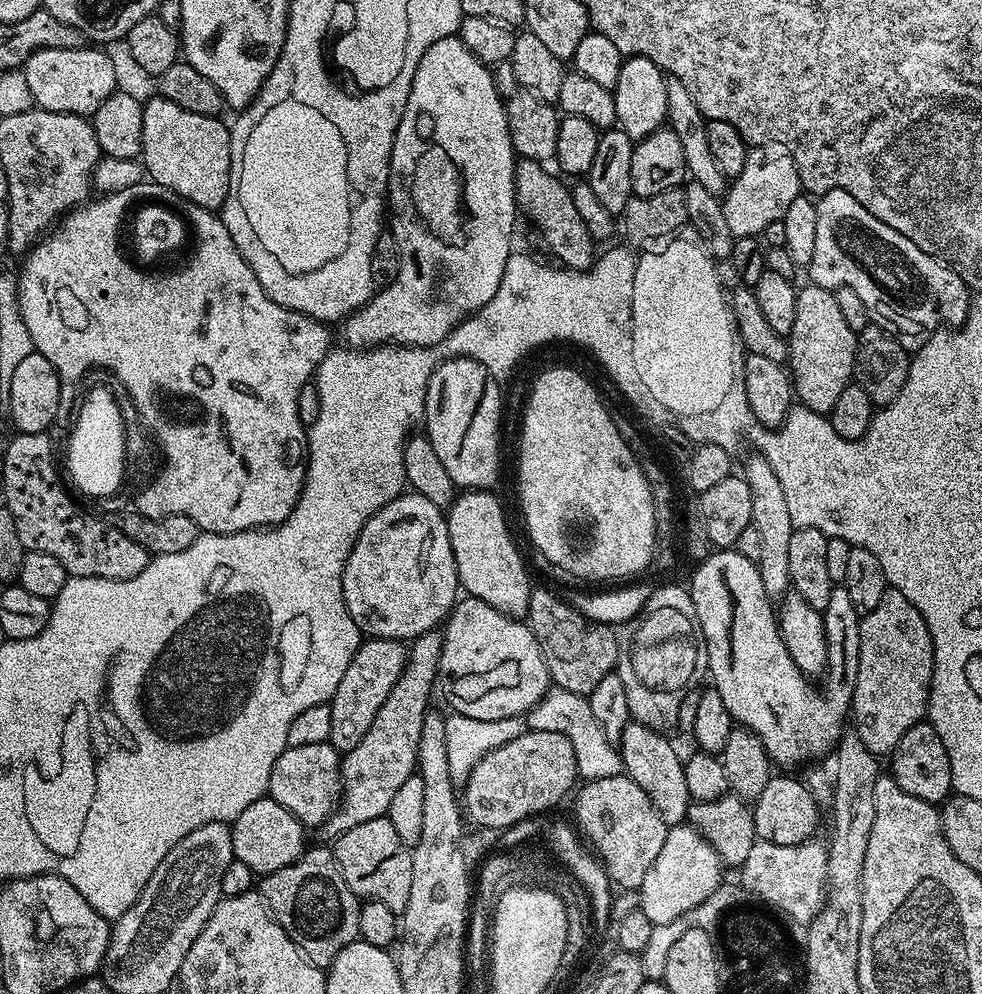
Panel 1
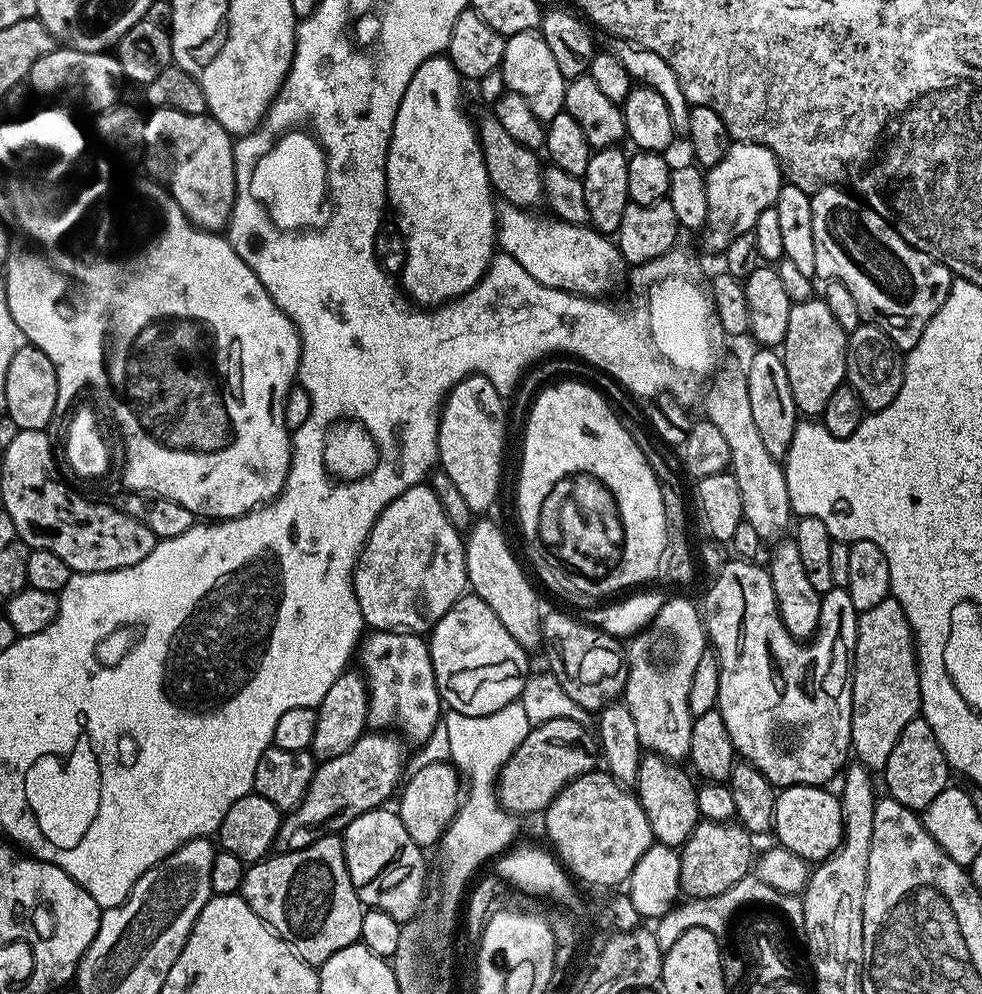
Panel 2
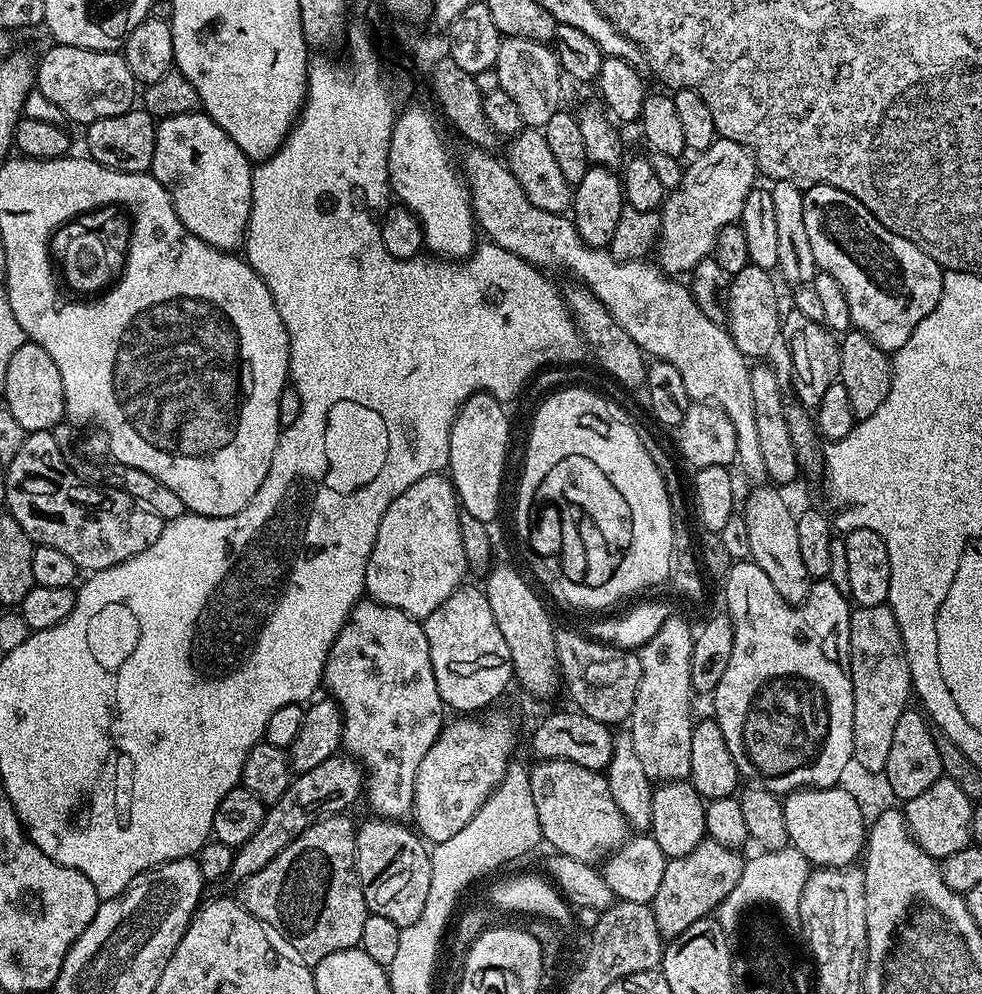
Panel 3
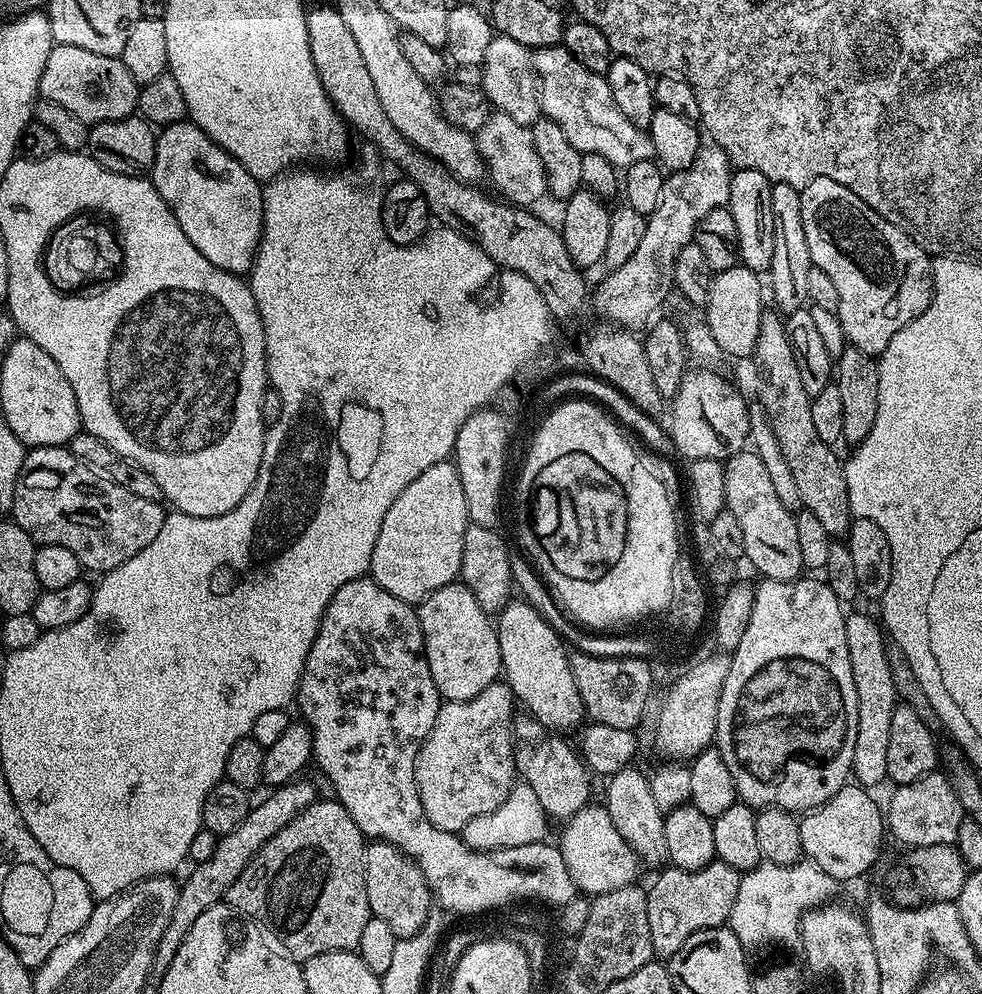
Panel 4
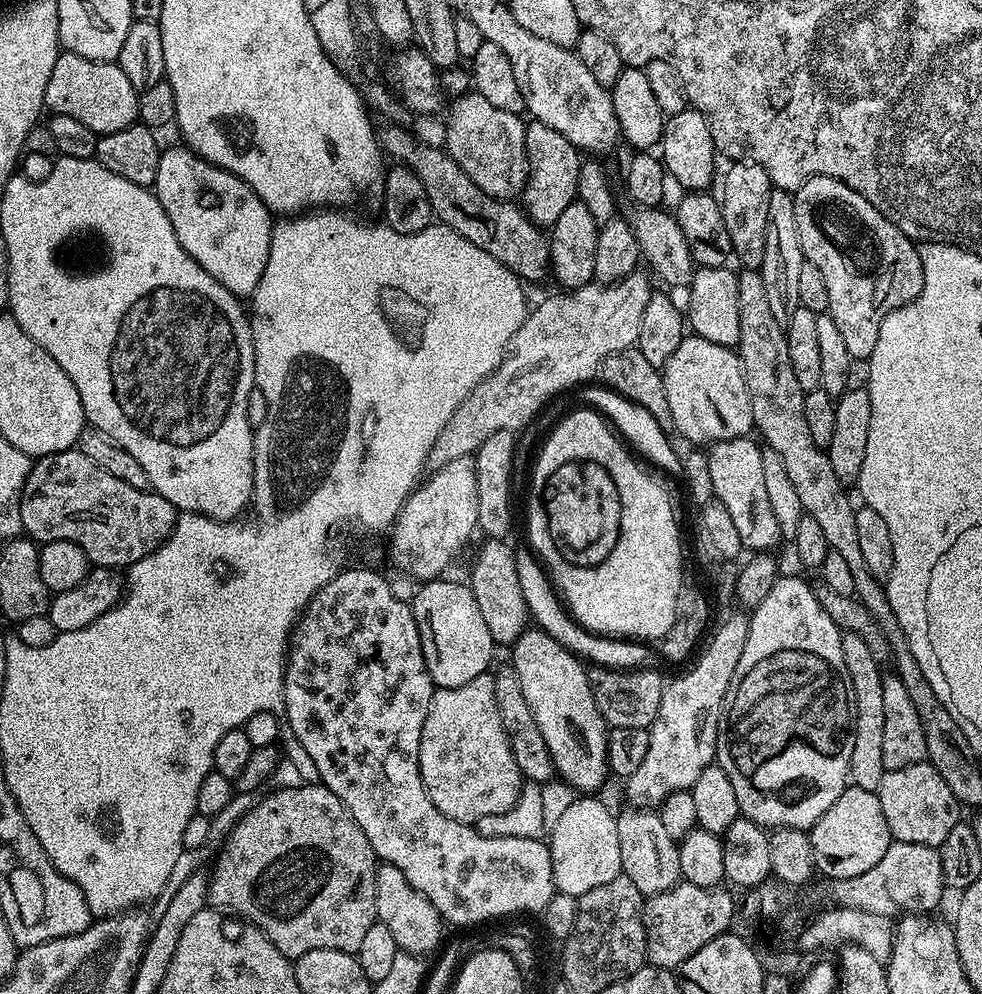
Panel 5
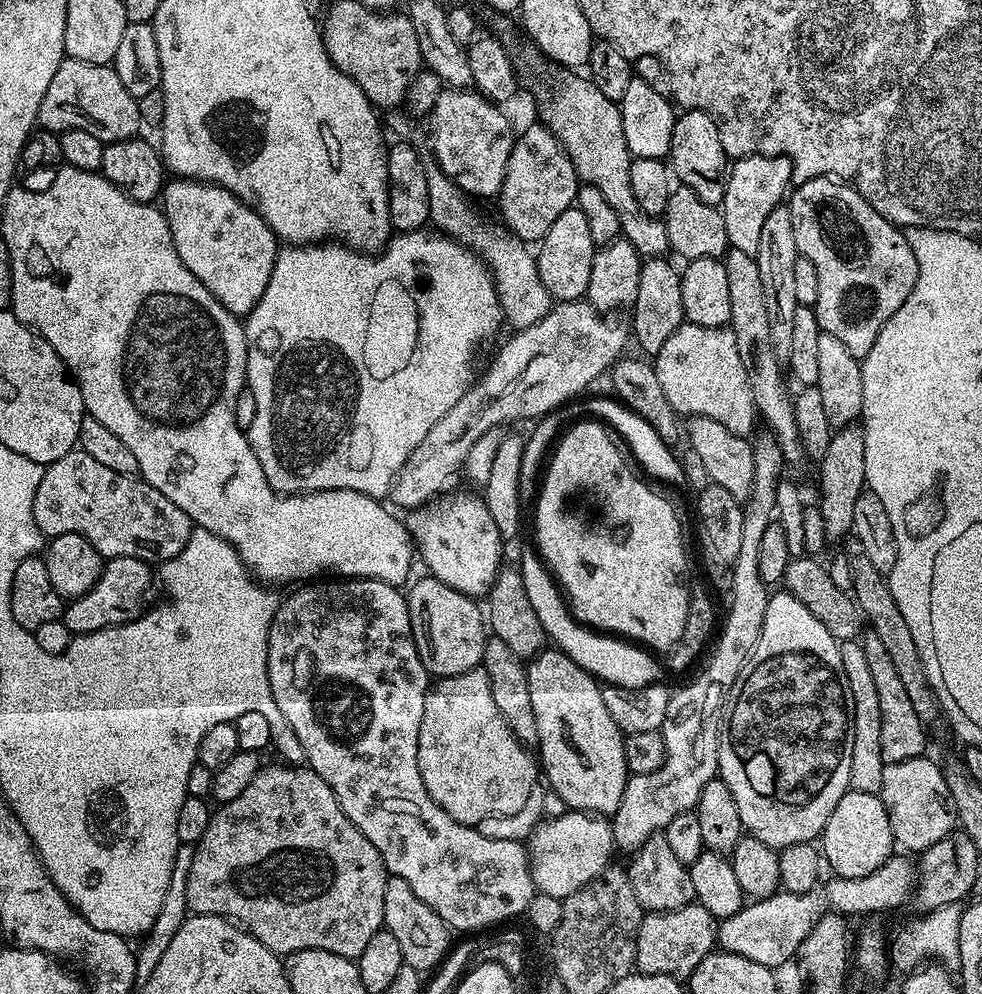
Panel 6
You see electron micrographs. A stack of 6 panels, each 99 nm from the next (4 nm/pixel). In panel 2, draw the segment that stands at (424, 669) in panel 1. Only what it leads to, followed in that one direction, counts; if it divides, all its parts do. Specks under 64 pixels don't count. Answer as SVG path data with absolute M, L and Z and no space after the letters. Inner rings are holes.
M372 730L360 736L346 754L317 763L316 773L302 802L281 819L275 851L302 850L318 838L343 833L346 825L354 822L358 814L387 805L388 799L391 796L393 799L394 793L401 787L405 775L404 748L405 741L399 735L388 730Z

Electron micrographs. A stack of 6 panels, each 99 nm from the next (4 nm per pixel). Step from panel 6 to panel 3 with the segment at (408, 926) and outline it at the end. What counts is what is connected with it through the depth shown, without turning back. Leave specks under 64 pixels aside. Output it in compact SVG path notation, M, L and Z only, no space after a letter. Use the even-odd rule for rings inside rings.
M368 818L356 829L356 877L362 886L366 906L373 916L390 918L399 928L405 928L422 918L422 909L426 907L426 898L430 898L430 870L432 858L427 843L407 823L394 820Z

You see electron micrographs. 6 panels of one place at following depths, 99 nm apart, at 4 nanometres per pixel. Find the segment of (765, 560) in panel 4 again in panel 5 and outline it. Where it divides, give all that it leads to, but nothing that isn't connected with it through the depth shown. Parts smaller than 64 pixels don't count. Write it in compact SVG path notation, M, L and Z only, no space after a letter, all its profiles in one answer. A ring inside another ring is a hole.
M739 436L733 440L719 440L706 452L710 466L712 495L722 506L726 506L730 518L734 518L734 527L738 530L741 545L752 554L771 553L772 547L782 540L778 521L774 518L766 495L766 477L762 471L760 449L761 445L755 444L752 438Z

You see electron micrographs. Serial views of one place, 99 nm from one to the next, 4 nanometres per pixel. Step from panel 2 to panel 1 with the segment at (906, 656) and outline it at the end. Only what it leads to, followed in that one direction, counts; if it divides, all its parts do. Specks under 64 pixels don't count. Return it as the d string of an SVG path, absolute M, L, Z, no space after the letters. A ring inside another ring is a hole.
M890 586L878 606L860 618L858 674L850 709L858 738L877 758L891 757L902 734L925 719L933 666L932 639L922 614L918 614L914 602L902 590Z

